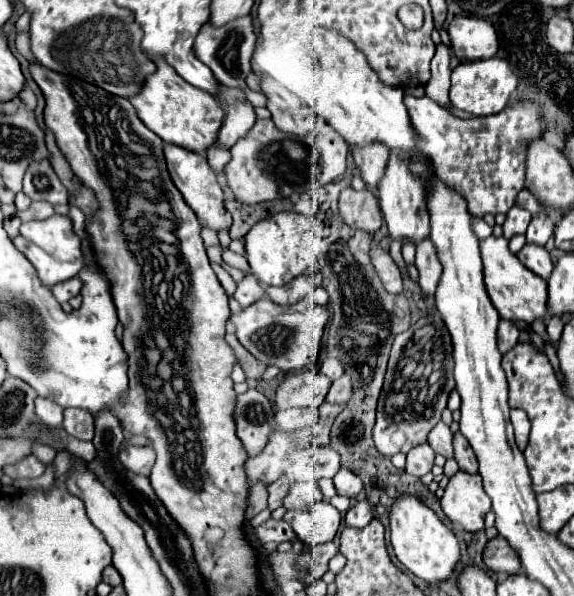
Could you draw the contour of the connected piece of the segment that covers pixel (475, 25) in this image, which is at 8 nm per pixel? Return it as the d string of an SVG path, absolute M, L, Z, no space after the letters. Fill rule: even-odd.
M455 17L449 25L449 39L459 61L491 59L497 53L497 35L489 21L479 17Z

